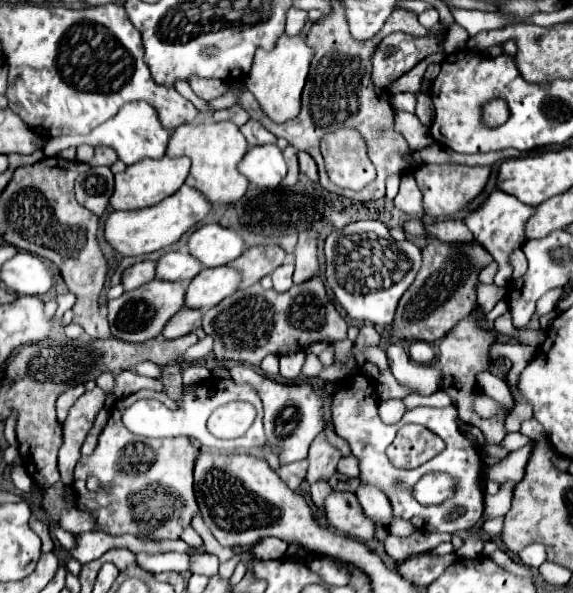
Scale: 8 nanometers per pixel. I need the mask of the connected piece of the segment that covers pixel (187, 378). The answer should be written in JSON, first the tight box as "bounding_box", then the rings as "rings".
{"bounding_box":[183,363,211,383],"rings":[[[191,363],[183,369],[183,381],[185,383],[199,383],[211,377],[211,371],[203,363]]]}

